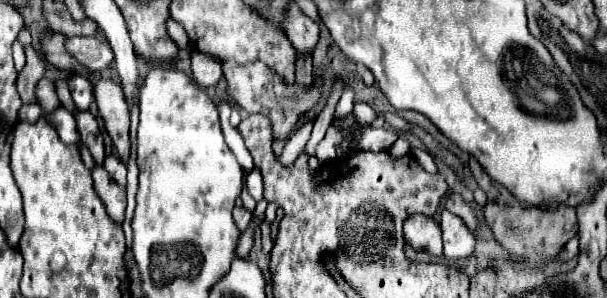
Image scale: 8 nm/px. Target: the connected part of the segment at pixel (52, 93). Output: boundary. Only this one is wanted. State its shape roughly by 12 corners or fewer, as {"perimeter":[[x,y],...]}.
{"perimeter":[[50,79],[38,83],[36,95],[44,113],[60,107],[56,87]]}

